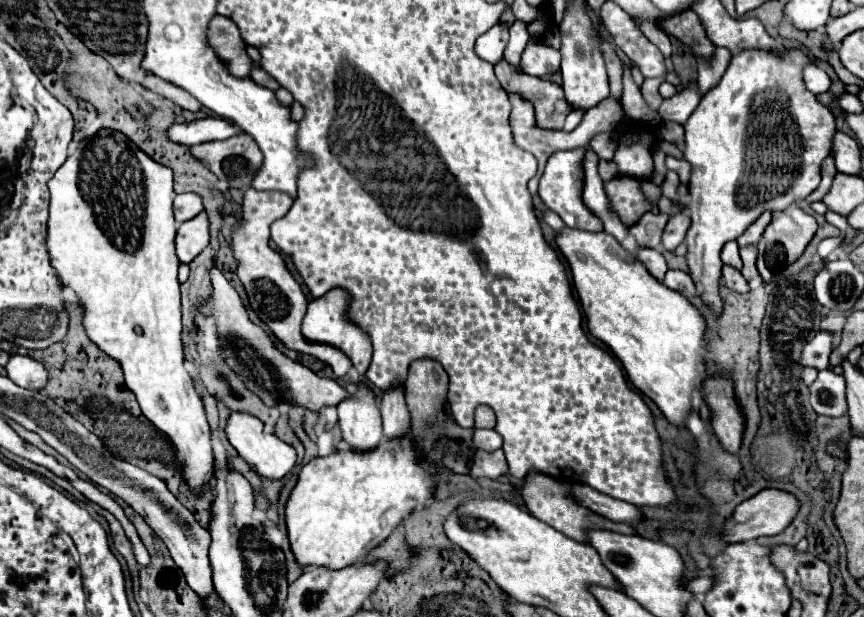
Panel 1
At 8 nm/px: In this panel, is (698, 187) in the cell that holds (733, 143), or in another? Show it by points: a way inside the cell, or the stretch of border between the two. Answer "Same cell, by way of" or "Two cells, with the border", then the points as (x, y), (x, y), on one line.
Same cell, by way of (725, 165), (710, 172)

